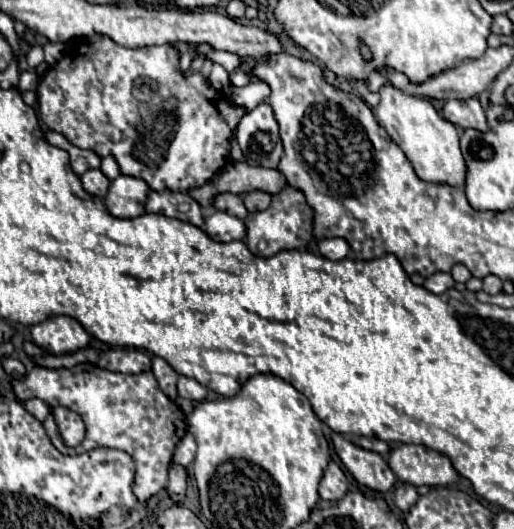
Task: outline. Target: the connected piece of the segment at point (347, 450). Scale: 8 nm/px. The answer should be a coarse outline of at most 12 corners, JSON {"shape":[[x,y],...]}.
{"shape":[[341,434],[333,448],[359,484],[393,488],[381,454],[357,448]]}

